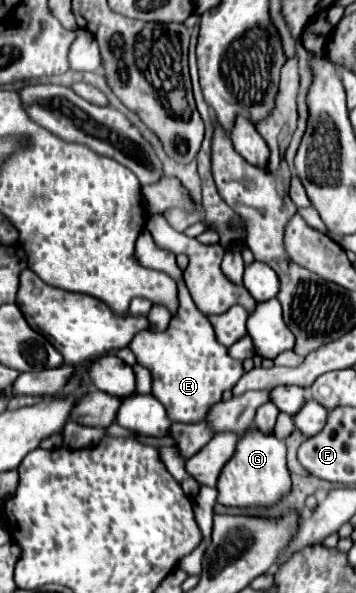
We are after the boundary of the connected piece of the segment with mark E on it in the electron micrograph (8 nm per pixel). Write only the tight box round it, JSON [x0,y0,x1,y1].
[128,283,244,423]

